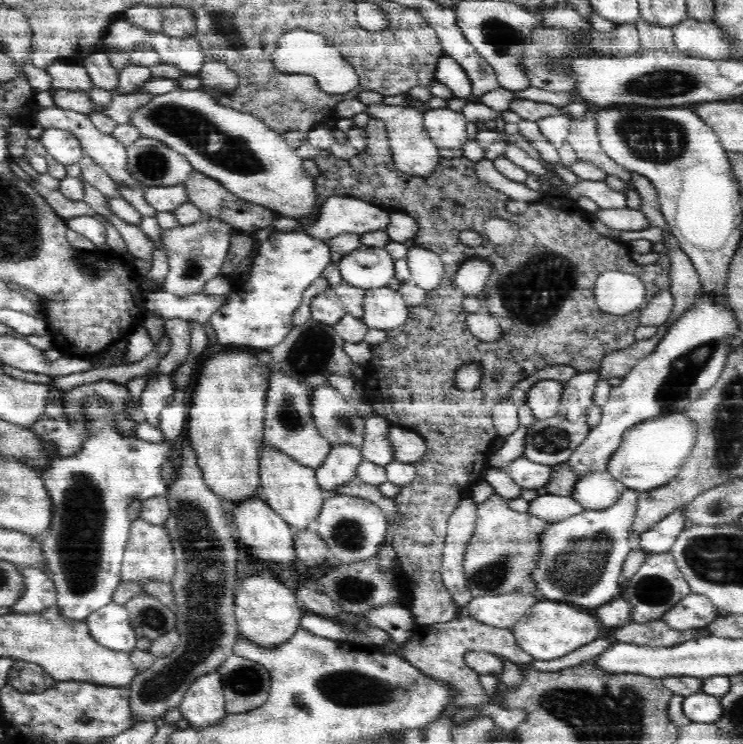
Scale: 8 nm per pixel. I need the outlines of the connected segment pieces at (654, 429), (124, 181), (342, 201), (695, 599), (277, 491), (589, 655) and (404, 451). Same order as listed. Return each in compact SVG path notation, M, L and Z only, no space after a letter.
M686 412L649 418L625 432L606 470L625 488L638 492L658 488L670 482L679 473L696 440L696 421L692 421Z
M52 107L39 109L36 116L36 124L42 125L43 128L61 128L69 129L74 136L81 141L82 150L84 154L92 157L96 164L100 165L103 171L105 171L110 179L114 181L116 185L126 185L126 187L136 187L136 189L146 188L141 184L132 174L129 174L128 169L128 155L126 155L127 146L114 138L112 134L106 134L100 132L94 124L91 123L88 115L76 112L73 110L66 110L62 107Z
M332 196L321 206L318 220L312 226L302 225L297 219L277 216L272 228L280 232L304 232L313 238L327 242L338 234L366 234L373 227L378 227L391 220L391 214L387 211L366 203L364 200L353 197Z
M693 592L672 606L664 619L675 629L702 629L720 616L717 609L706 595Z
M264 444L261 449L260 475L261 486L256 495L296 531L310 530L314 520L321 514L325 500L332 495L320 488L314 469L296 463L294 459Z
M599 638L566 654L560 656L560 658L554 658L554 660L535 660L532 664L523 664L517 666L528 666L528 669L536 670L539 672L557 672L566 668L586 666L587 662L590 662L592 658L599 656L611 643L606 638Z
M391 426L387 431L387 440L394 452L394 461L414 463L427 450L425 440L418 433L402 427Z

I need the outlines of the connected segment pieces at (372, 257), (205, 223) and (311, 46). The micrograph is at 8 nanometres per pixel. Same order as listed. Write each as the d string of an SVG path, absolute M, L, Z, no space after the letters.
M361 245L338 263L342 280L363 289L388 286L395 278L395 260L385 248Z
M204 218L190 226L178 226L172 230L163 230L163 246L168 254L168 272L163 280L164 290L175 296L202 293L202 288L208 280L221 274L222 264L228 255L232 226L216 218Z
M295 28L280 36L277 47L272 53L272 62L280 72L313 76L320 85L320 89L328 94L350 92L359 83L356 69L348 60L344 60L336 47L331 43L328 44L324 35L304 28Z

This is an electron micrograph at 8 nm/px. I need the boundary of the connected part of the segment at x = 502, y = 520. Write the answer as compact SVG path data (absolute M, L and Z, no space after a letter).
M491 495L484 502L477 504L477 519L475 520L474 534L467 541L466 550L463 552L463 574L466 577L467 590L473 597L484 596L486 593L501 595L509 592L533 593L540 600L543 596L531 582L528 574L530 569L536 567L536 553L539 547L536 538L543 532L550 522L546 522L528 512L518 512L509 507L509 501L500 495Z

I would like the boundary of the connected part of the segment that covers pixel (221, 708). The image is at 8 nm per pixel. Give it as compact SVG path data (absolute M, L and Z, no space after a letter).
M218 669L196 678L186 696L183 697L180 710L188 725L218 724L226 713L226 701L223 699L223 685Z

